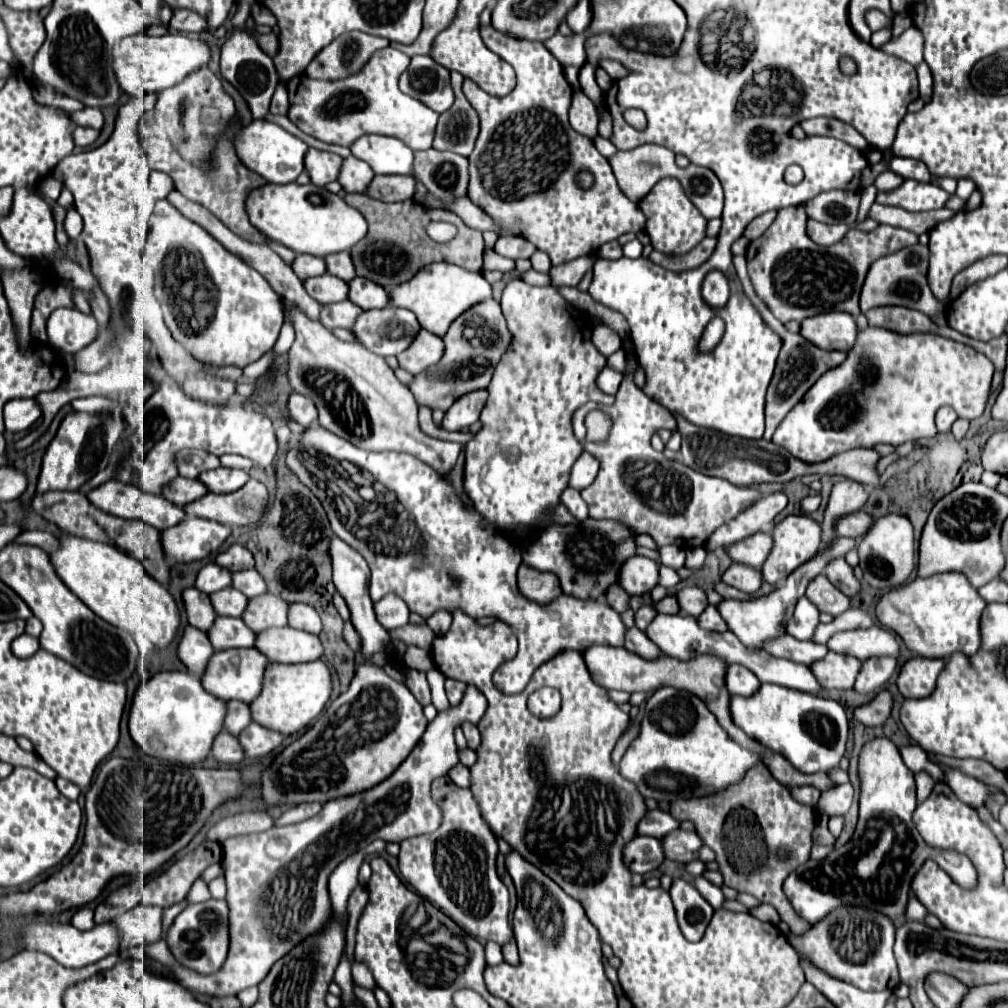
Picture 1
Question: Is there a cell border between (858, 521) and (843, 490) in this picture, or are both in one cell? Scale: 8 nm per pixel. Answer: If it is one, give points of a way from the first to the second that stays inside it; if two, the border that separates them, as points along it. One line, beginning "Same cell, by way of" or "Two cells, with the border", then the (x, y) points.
Two cells, with the border (837, 536), (834, 533), (835, 522), (840, 517), (842, 517), (842, 515), (847, 515), (848, 513), (861, 510)

